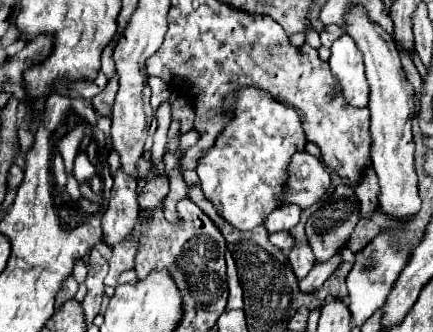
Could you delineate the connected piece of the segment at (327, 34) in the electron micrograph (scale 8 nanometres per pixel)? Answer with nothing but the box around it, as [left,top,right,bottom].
[320,25,344,47]

